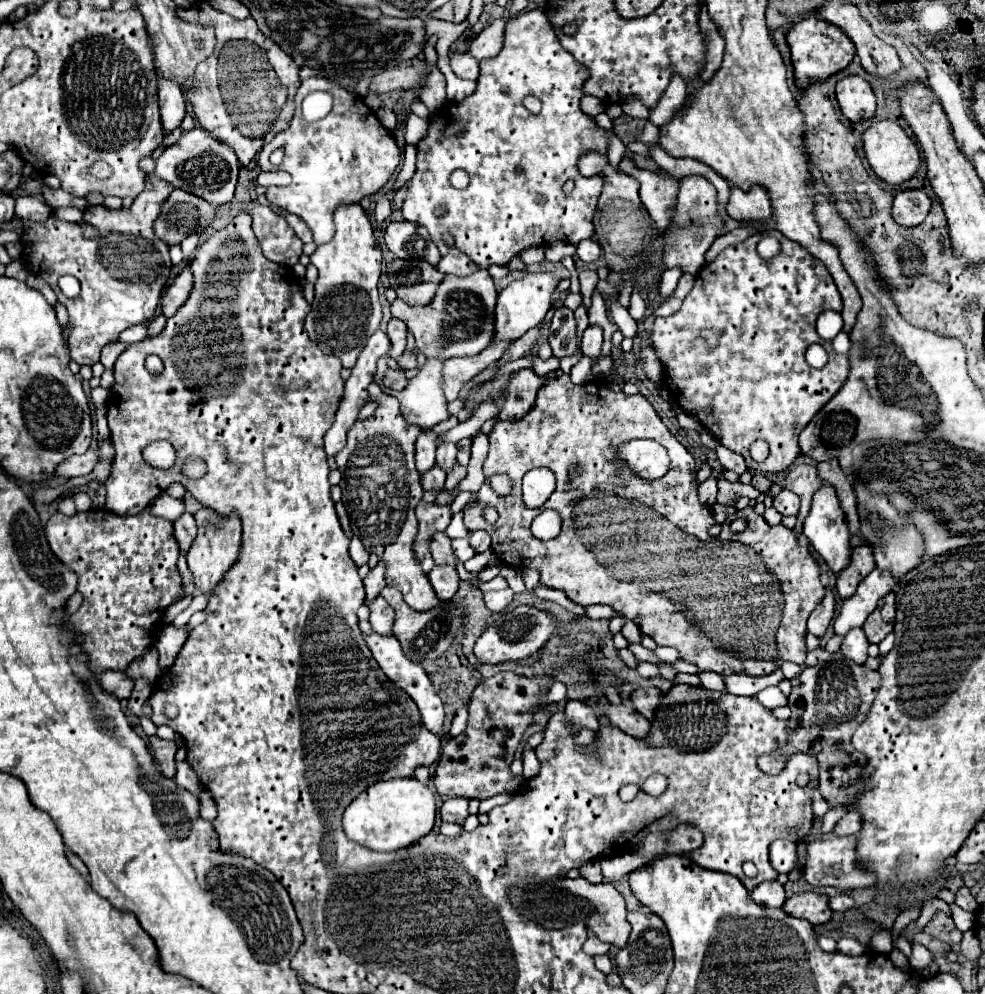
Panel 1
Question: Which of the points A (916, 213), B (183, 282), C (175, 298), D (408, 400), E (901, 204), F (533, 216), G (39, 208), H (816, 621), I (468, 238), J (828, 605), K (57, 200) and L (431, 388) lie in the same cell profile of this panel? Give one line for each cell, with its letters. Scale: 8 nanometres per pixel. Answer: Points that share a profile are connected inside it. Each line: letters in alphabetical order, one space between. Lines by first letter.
A E
B C
D L
F I
G
H J
K

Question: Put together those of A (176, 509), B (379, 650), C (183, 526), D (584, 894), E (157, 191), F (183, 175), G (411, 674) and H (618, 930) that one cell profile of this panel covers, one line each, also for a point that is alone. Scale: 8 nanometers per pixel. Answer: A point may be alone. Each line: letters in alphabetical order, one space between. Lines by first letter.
A
B G
C
D H
E
F

